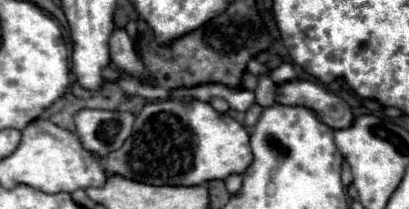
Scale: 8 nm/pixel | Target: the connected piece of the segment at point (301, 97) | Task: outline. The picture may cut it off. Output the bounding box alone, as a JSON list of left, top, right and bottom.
[275,80,353,130]

